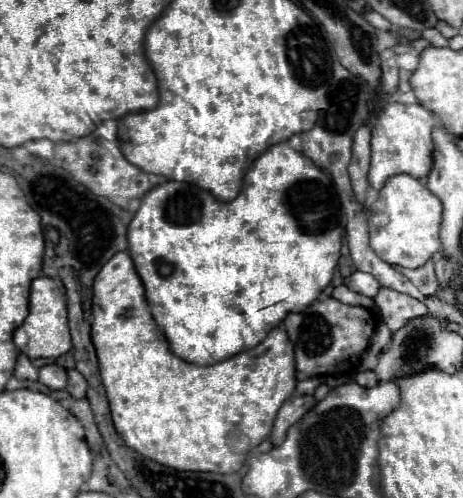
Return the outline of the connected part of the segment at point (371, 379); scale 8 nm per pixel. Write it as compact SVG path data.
M373 371L357 373L357 375L353 377L353 381L355 381L357 385L361 385L361 387L375 387L375 385L377 385L377 377L375 377Z

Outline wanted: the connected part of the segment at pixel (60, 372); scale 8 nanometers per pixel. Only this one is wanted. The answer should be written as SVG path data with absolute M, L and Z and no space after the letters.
M51 363L39 369L39 383L43 383L49 389L65 389L67 385L67 371L65 367Z

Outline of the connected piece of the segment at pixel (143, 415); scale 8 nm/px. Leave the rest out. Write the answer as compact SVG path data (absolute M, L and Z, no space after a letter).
M127 251L115 253L101 267L93 281L92 303L91 341L99 361L101 383L109 399L111 419L121 439L143 457L177 471L239 471L247 453L271 433L279 407L293 395L297 385L294 347L285 329L271 329L257 347L215 365L187 363L169 351L167 339L157 329L149 313L143 283Z

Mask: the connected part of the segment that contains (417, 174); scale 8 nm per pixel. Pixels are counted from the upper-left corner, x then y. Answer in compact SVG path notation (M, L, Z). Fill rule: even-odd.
M385 103L379 111L375 129L371 129L371 169L369 183L375 189L381 189L385 181L393 175L407 173L415 179L427 177L431 171L431 129L435 127L435 115L425 107L403 105L403 103Z

